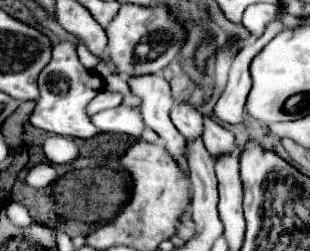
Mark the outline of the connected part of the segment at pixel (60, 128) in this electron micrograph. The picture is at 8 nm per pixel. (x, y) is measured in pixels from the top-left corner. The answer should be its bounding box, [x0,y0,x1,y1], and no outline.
[29,43,103,139]

